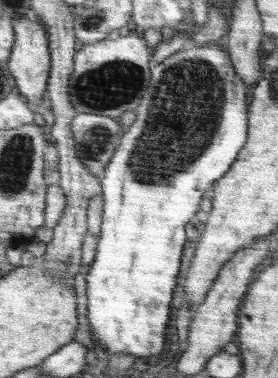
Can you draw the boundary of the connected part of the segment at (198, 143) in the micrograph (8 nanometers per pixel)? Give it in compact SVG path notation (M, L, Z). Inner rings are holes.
M212 43L203 44L201 47L178 51L169 56L166 60L152 65L151 83L147 93L143 96L143 101L136 108L136 122L134 126L123 134L119 147L116 148L115 155L112 156L111 163L107 164L101 176L103 182L101 195L103 196L103 224L101 233L97 238L97 249L93 263L90 265L86 275L86 296L87 310L86 316L91 330L91 339L103 346L108 355L132 355L132 357L146 358L152 357L164 348L164 338L166 338L166 326L170 320L170 300L176 288L176 278L180 270L180 258L182 258L182 248L186 242L184 230L188 220L198 212L200 202L203 202L202 196L206 190L216 180L222 179L231 170L231 164L243 150L246 141L246 84L242 82L234 64L230 64L228 54L220 50L218 46L212 46Z

